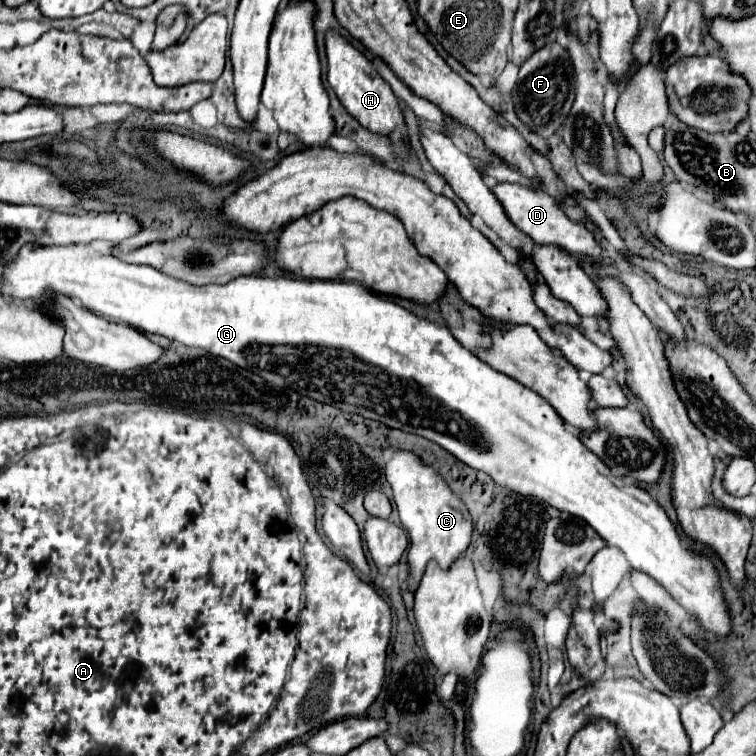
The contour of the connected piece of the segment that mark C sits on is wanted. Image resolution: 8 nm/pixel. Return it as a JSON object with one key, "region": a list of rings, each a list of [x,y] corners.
{"region":[[[394,452],[390,462],[386,464],[386,478],[394,490],[394,502],[400,514],[402,528],[408,534],[408,590],[416,592],[426,566],[436,560],[442,570],[452,566],[468,548],[472,522],[468,510],[462,506],[460,498],[450,492],[446,482],[432,470],[422,464],[416,454],[410,452]]]}

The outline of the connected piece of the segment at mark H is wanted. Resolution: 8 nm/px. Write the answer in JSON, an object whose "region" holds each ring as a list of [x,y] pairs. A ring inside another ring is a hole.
{"region":[[[326,30],[324,44],[326,44],[326,58],[328,58],[328,84],[332,86],[332,90],[336,92],[338,100],[348,110],[348,114],[352,114],[364,128],[376,134],[392,134],[392,130],[400,126],[404,118],[398,108],[398,100],[394,92],[374,70],[372,62],[334,30]]]}

